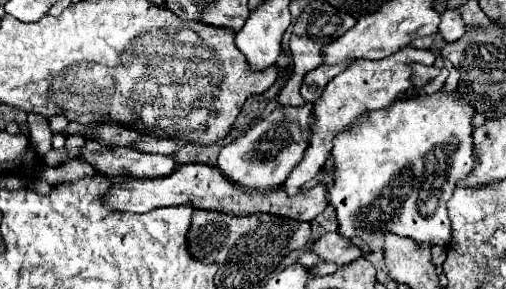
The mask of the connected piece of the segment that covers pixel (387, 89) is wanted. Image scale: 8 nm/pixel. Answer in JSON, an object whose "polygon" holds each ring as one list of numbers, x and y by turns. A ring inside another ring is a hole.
{"polygon":[[404,47,400,49,396,55,390,55,386,59,380,61,354,61,350,63,340,75,336,75,324,89,324,93,320,95,320,99,314,101,312,105,312,115,314,115,314,123,310,125,310,141,308,147,304,151,302,161,292,169,292,173,288,175,288,179,282,183,282,191,286,191,286,195,296,195,300,191,300,187,310,181,326,163,330,149,332,149,332,139,342,133,348,131,354,121,362,115,366,115,368,111,376,111,376,109,388,109,398,97,402,97,410,87,410,79,412,79,412,63,422,63,422,65,432,65,434,63,434,53,428,49,416,49,416,47]]}

